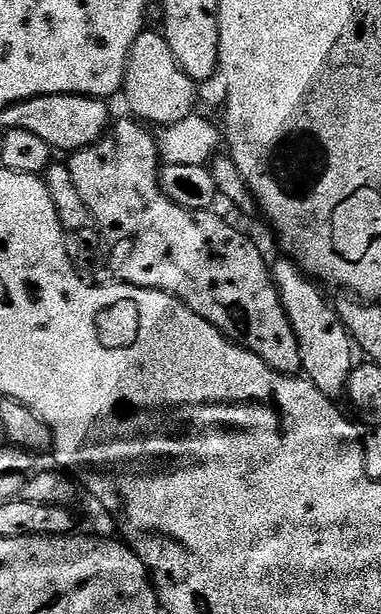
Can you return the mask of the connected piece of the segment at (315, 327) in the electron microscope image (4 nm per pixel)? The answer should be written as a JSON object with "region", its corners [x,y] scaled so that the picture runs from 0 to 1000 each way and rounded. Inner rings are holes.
{"region":[[[743,423],[711,433],[714,459],[724,463],[724,472],[740,487],[740,500],[761,520],[761,533],[772,533],[782,572],[793,572],[795,612],[819,621],[824,630],[835,630],[835,637],[845,637],[858,647],[890,648],[890,640],[895,645],[911,635],[913,619],[929,599],[924,547],[903,531],[885,498],[869,497],[840,479],[843,466],[827,456],[811,454],[774,423]]]}

